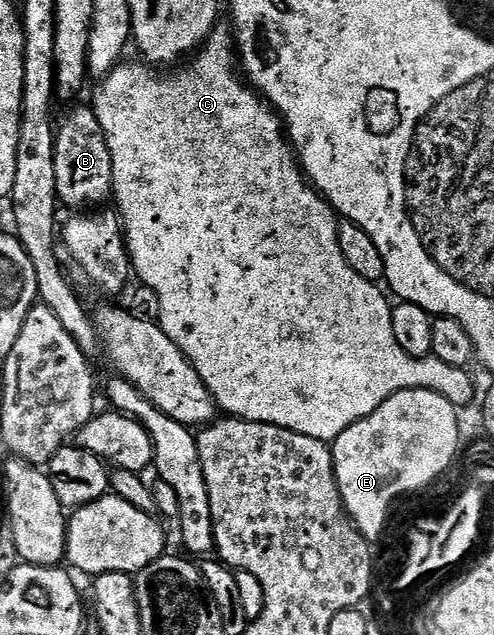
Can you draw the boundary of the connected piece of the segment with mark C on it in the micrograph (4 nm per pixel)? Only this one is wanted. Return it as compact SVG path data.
M222 27L215 28L201 48L178 67L183 69L175 68L171 77L157 77L154 74L157 72L146 63L115 65L111 73L97 82L98 90L92 102L107 139L108 151L111 152L114 176L112 201L122 222L130 263L136 277L158 296L159 313L156 320L164 335L168 335L168 339L172 339L172 343L176 343L176 347L180 347L182 354L190 360L192 367L196 367L196 375L204 379L204 387L208 387L214 396L215 406L223 414L238 417L241 421L284 427L327 443L333 443L341 433L348 431L348 427L372 415L380 403L400 391L427 389L444 395L444 399L451 401L455 407L468 404L474 397L474 381L466 369L448 367L448 363L440 363L440 359L433 355L409 357L400 343L396 343L396 334L392 332L392 305L386 302L387 294L382 294L375 282L356 275L356 271L348 267L338 243L339 218L326 198L307 181L278 114L240 76L232 37L227 30L226 33Z

